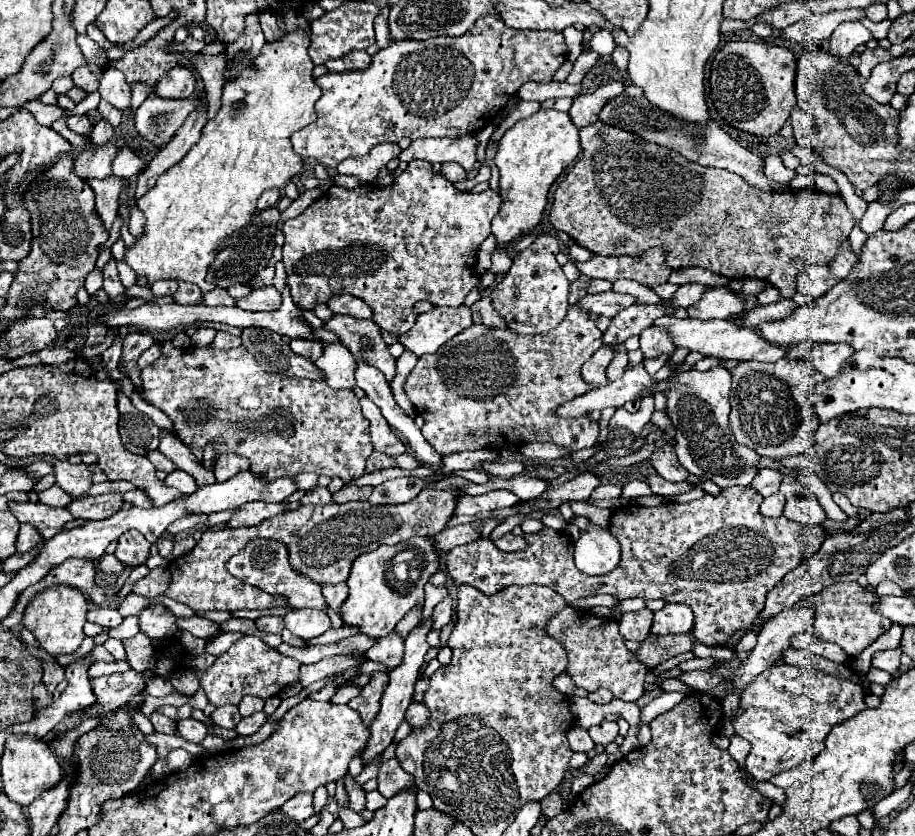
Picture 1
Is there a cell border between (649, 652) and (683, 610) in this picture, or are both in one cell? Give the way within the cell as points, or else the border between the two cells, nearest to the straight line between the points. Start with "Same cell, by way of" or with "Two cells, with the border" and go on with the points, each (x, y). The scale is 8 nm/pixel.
Two cells, with the border (651, 632), (654, 633), (654, 635), (678, 636), (682, 633), (689, 633), (692, 630)

